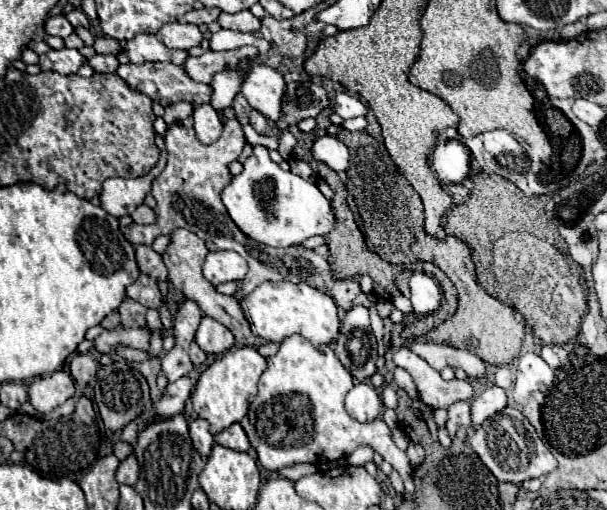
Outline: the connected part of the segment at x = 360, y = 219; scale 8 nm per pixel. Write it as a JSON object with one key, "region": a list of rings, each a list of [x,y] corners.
{"region":[[[339,128],[337,136],[349,146],[351,152],[347,168],[349,180],[346,184],[346,201],[355,214],[355,222],[363,232],[369,250],[391,264],[409,264],[419,260],[432,262],[451,278],[457,288],[457,312],[435,330],[431,330],[427,334],[427,340],[435,344],[449,344],[459,350],[469,350],[495,366],[509,364],[513,358],[517,358],[521,342],[525,338],[525,326],[511,306],[489,296],[477,282],[475,264],[471,260],[467,244],[455,236],[448,235],[445,240],[437,240],[425,232],[421,198],[407,182],[407,178],[399,172],[383,142],[375,140],[367,132],[349,132],[345,128]]]}

